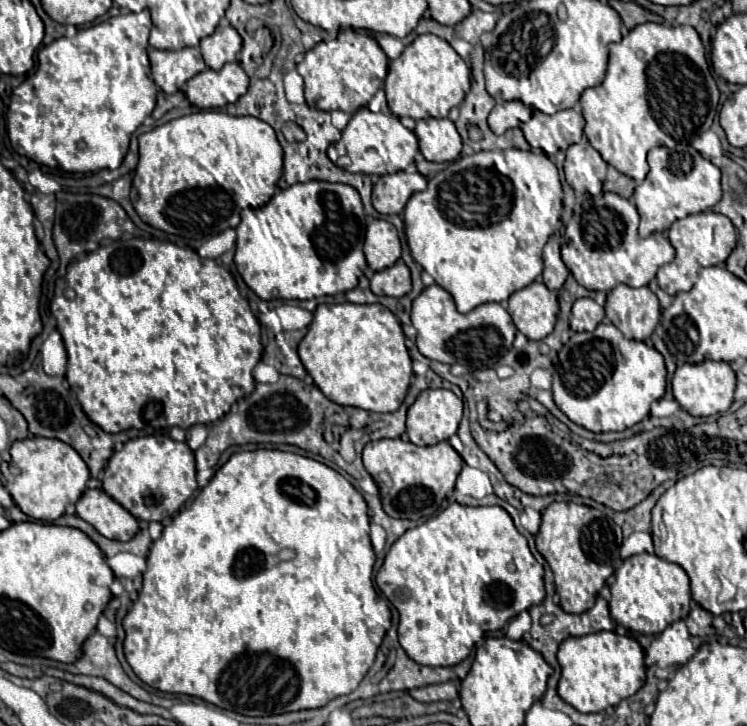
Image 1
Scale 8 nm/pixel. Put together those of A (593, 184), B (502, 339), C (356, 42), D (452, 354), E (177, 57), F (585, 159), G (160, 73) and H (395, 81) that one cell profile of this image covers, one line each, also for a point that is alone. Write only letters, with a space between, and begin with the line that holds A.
A F
B D
C
E G
H

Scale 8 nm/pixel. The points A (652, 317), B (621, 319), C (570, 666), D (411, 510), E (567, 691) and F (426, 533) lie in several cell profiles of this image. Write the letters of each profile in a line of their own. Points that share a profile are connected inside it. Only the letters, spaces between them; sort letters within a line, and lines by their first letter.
A B
C E
D
F

